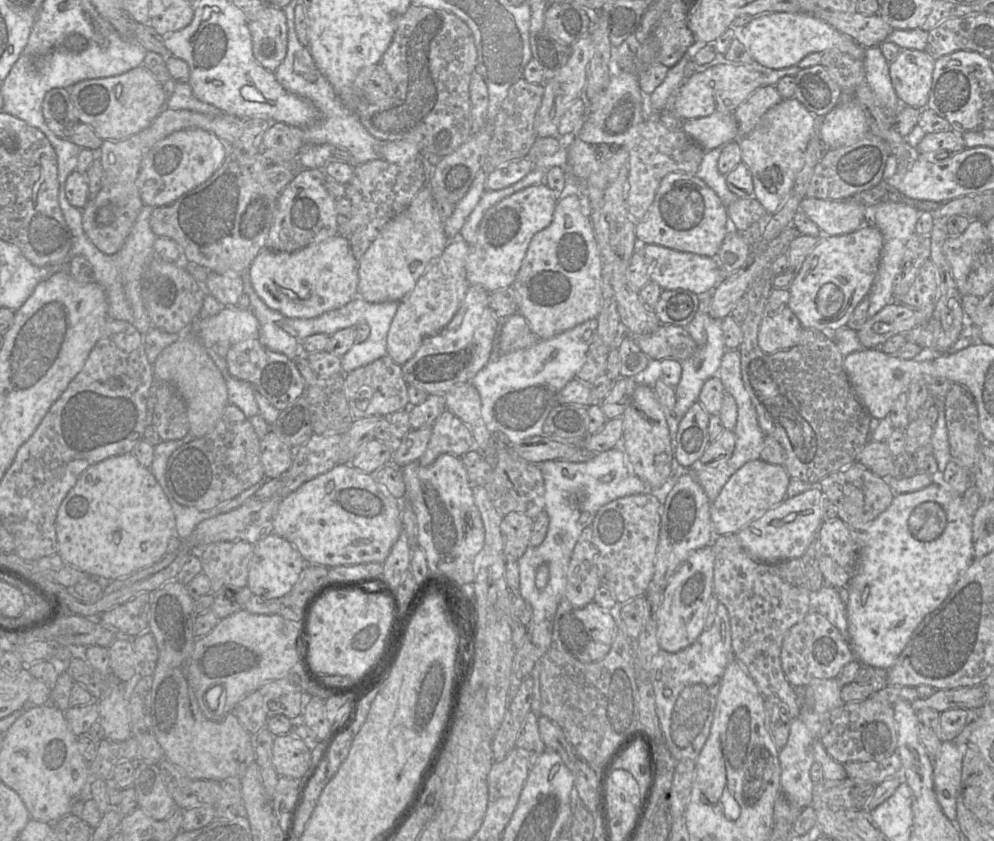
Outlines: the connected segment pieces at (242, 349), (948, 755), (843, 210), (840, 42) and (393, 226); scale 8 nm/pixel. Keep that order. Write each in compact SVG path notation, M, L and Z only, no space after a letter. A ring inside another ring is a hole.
M251 338L231 345L226 355L231 375L250 383L279 411L287 408L304 394L306 383L296 364L286 355L265 347L258 338Z
M942 742L933 761L933 786L937 802L948 820L955 823L957 799L962 793L963 748Z
M805 197L799 210L818 226L822 234L841 235L853 232L865 223L865 209L862 204L851 200L826 200Z
M772 12L768 15L754 17L744 27L732 29L735 38L744 45L754 61L771 69L788 68L796 65L810 53L822 53L832 48L836 48L856 59L864 60L865 56L865 47L809 13Z
M426 184L409 206L383 227L358 260L357 296L370 303L401 302L429 266L442 255L449 242L433 193Z

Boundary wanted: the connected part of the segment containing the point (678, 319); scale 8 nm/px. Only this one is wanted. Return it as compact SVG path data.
M663 290L653 311L663 325L685 327L694 319L699 305L699 295L689 290Z

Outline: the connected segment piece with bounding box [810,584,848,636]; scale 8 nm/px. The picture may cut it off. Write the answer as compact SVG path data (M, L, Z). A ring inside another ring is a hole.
M824 584L818 591L810 591L810 610L824 615L843 635L848 636L847 609L839 589Z

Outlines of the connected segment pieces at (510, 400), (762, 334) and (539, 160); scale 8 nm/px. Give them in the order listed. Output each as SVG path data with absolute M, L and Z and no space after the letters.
M590 319L552 338L542 339L537 345L491 359L470 381L481 398L481 414L488 430L503 433L512 445L525 439L543 435L543 425L550 412L558 406L559 394L564 386L576 378L585 363L587 352L597 334L597 319Z
M776 288L766 301L757 336L764 352L788 350L799 341L803 327L788 305L789 298L788 289Z
M537 137L526 157L534 163L535 168L567 167L568 151L561 147L554 137Z

